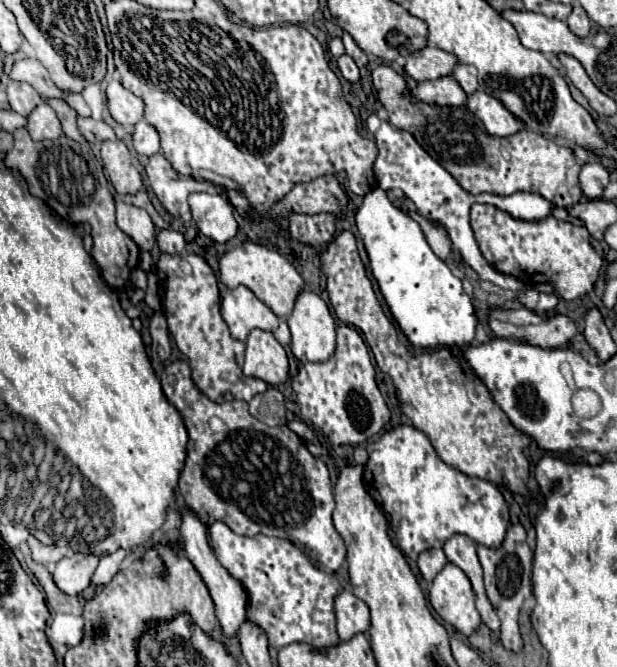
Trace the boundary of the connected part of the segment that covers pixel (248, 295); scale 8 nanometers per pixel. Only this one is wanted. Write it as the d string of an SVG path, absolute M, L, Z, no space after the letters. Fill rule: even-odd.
M237 286L223 298L221 316L227 322L233 338L241 342L253 328L273 332L279 324L279 318L273 314L273 310L261 302L247 286Z

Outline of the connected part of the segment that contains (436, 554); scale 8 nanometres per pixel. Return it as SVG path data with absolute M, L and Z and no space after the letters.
M443 550L421 552L421 556L417 560L417 566L419 566L419 570L427 582L431 582L441 572L441 568L445 568L445 564L447 564L447 558L445 558Z

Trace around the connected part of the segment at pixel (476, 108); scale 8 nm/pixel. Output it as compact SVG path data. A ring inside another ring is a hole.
M477 90L475 94L469 94L467 108L485 124L487 132L493 136L511 136L517 134L525 124L517 116L513 116L503 102L499 102L495 96Z

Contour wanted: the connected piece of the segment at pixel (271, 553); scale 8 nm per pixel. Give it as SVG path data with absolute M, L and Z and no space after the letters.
M221 520L209 526L209 542L217 560L247 590L247 618L265 630L271 646L283 648L291 642L307 642L313 648L327 648L339 642L333 598L341 590L341 584L333 574L315 568L293 542L265 534L255 538L239 536Z

